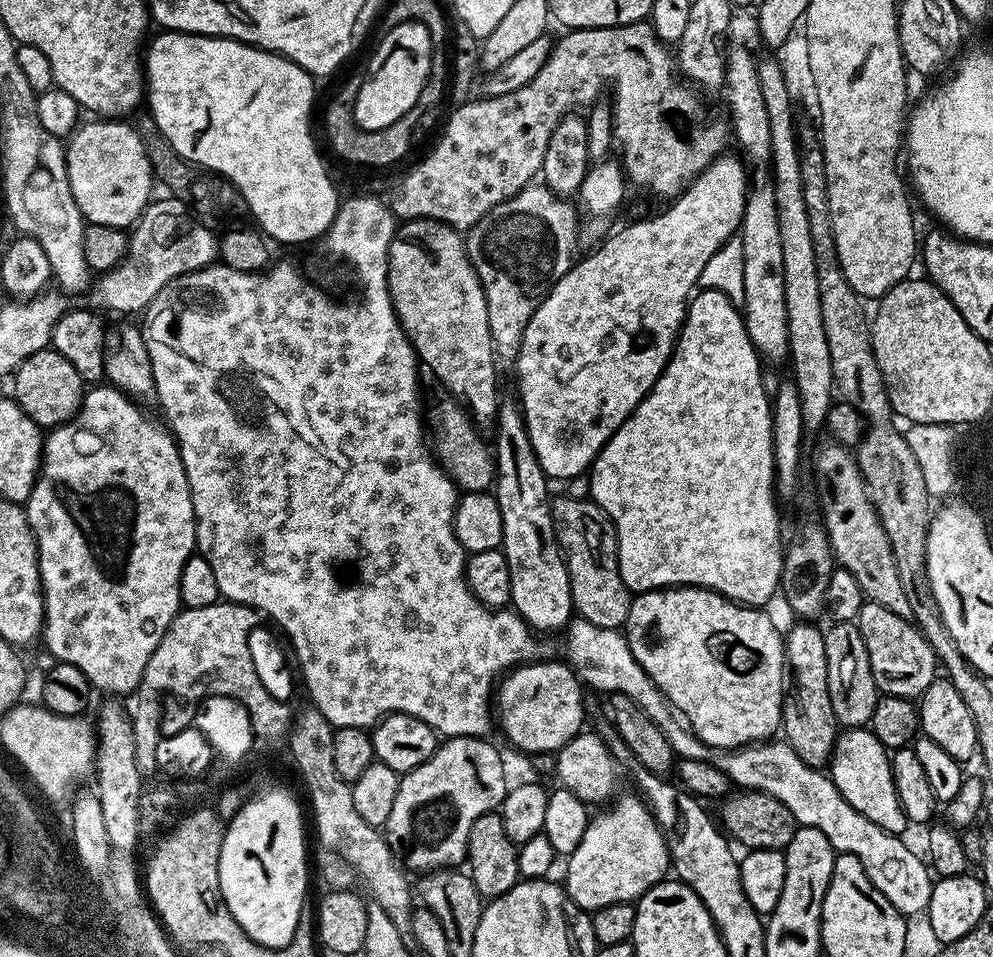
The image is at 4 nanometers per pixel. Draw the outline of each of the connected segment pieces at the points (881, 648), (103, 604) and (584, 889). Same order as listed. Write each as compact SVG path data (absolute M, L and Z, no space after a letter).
M865 602L860 607L858 617L858 627L862 634L862 642L866 642L866 654L870 658L870 670L874 674L874 682L877 689L885 696L906 696L909 698L919 698L923 696L925 690L932 684L938 676L938 661L930 642L916 627L911 619L905 618L899 611L891 612L884 609L882 605Z
M107 382L89 387L76 415L67 424L59 424L43 437L40 470L36 473L32 493L26 502L29 526L37 544L37 562L40 566L41 590L44 595L43 647L53 654L59 663L78 666L78 670L86 674L89 684L97 693L113 692L116 695L113 697L116 698L124 698L120 696L126 695L127 692L128 695L135 693L142 678L142 670L146 670L146 662L150 662L150 654L154 654L158 642L162 642L172 620L177 612L181 611L179 579L182 578L187 560L197 551L196 515L186 470L180 457L180 446L163 423L155 424L143 411L147 412L137 401Z
M639 795L619 796L600 810L605 812L597 816L595 813L589 819L586 834L582 834L582 842L578 842L578 850L566 860L568 873L562 879L563 887L570 899L589 914L602 906L639 900L670 872L668 847L652 811Z

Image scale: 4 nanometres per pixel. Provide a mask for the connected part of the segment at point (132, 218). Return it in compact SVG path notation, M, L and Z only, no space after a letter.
M92 118L89 124L81 123L67 141L64 157L74 202L87 223L98 226L114 226L125 230L131 229L153 199L152 163L146 154L143 135L139 131L136 133L123 119Z

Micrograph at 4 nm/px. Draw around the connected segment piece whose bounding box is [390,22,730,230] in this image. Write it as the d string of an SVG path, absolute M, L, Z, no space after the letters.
M641 22L638 24L623 24L617 28L574 28L563 33L561 40L557 39L552 45L552 52L546 58L546 62L542 66L542 70L538 70L538 74L534 74L534 78L530 78L530 82L526 82L526 86L522 86L518 90L514 90L510 94L502 94L501 96L484 96L480 100L472 100L469 104L464 104L461 108L456 108L448 116L448 121L444 124L444 133L440 136L440 141L432 148L432 153L425 160L420 160L404 177L400 180L400 185L392 192L392 200L390 199L390 207L393 216L401 221L405 220L440 220L443 224L449 224L457 230L467 230L486 215L490 210L494 210L494 206L498 206L502 202L506 202L512 196L517 196L522 189L527 188L540 176L540 167L542 166L542 158L546 158L546 142L550 142L550 134L554 134L554 126L558 126L558 122L562 117L569 115L579 104L591 106L597 100L601 99L604 87L612 80L612 94L610 101L612 111L615 115L614 140L620 144L619 159L622 161L623 172L625 177L631 183L636 183L638 187L645 188L648 192L653 192L656 196L668 196L667 198L675 198L681 192L687 189L688 185L694 183L700 175L702 175L711 164L716 161L716 157L725 151L724 143L730 140L730 128L727 123L724 124L716 116L708 113L708 108L704 105L704 100L695 92L697 89L691 83L685 82L678 75L678 69L674 63L673 53L670 51L669 45L663 40L659 40L656 32L652 29L651 23Z

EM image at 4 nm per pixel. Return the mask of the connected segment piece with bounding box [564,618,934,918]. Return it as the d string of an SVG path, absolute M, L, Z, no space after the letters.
M576 618L568 624L566 633L568 641L564 644L564 652L568 655L568 667L589 689L597 688L603 694L621 692L626 694L626 698L630 698L630 702L642 706L642 710L656 723L658 730L666 734L673 753L680 760L709 760L711 764L718 766L718 770L722 770L722 774L728 776L737 789L765 792L771 798L778 799L790 810L797 825L822 830L822 834L830 838L830 846L834 846L837 853L856 856L866 870L866 878L874 882L876 889L901 916L913 918L919 912L920 915L927 913L934 883L929 865L923 859L920 861L900 841L903 839L897 833L882 830L882 826L858 814L858 810L854 810L854 806L850 806L850 802L842 798L831 775L825 774L821 769L806 766L806 762L802 762L802 758L794 754L787 742L761 742L731 750L708 747L692 733L691 728L672 707L672 703L662 694L662 690L654 686L650 674L646 674L646 670L638 666L628 645L628 637L623 631L594 626L594 622Z

